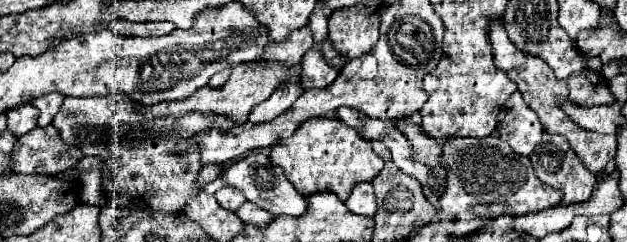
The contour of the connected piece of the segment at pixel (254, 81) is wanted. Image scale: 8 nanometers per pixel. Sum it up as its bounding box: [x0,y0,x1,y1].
[144,61,290,123]

